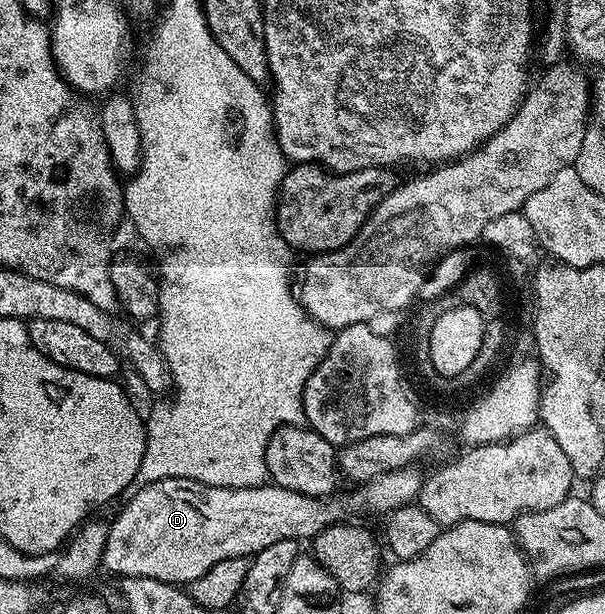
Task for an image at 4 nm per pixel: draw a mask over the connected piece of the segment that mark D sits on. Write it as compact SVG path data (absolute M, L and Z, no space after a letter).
M406 467L400 471L393 473L381 473L381 477L377 477L373 481L364 483L354 488L352 495L347 495L338 503L335 497L316 497L313 495L302 495L301 493L293 493L293 489L285 489L284 487L276 487L274 485L264 485L261 487L214 487L213 485L205 485L198 483L192 479L166 479L165 481L153 481L146 483L145 486L138 488L134 493L135 496L124 505L119 511L119 516L115 520L110 520L107 529L107 540L105 541L105 549L101 560L102 570L105 572L112 571L115 577L149 577L157 581L165 581L176 585L189 585L197 577L201 577L201 573L209 573L209 569L213 569L213 565L217 565L217 561L229 561L233 557L241 557L242 559L253 557L261 549L269 549L269 545L273 545L273 541L285 541L286 539L294 539L296 541L314 540L315 536L321 533L321 529L332 527L334 523L340 522L339 507L343 511L372 511L380 517L386 516L392 511L396 511L398 507L410 504L412 500L419 494L419 484L421 475L415 472L415 469Z

